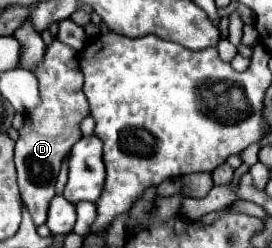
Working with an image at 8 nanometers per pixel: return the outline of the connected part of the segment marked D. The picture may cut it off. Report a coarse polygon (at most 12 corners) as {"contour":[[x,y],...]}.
{"contour":[[54,39],[16,141],[22,201],[46,223],[90,115],[78,53]]}

